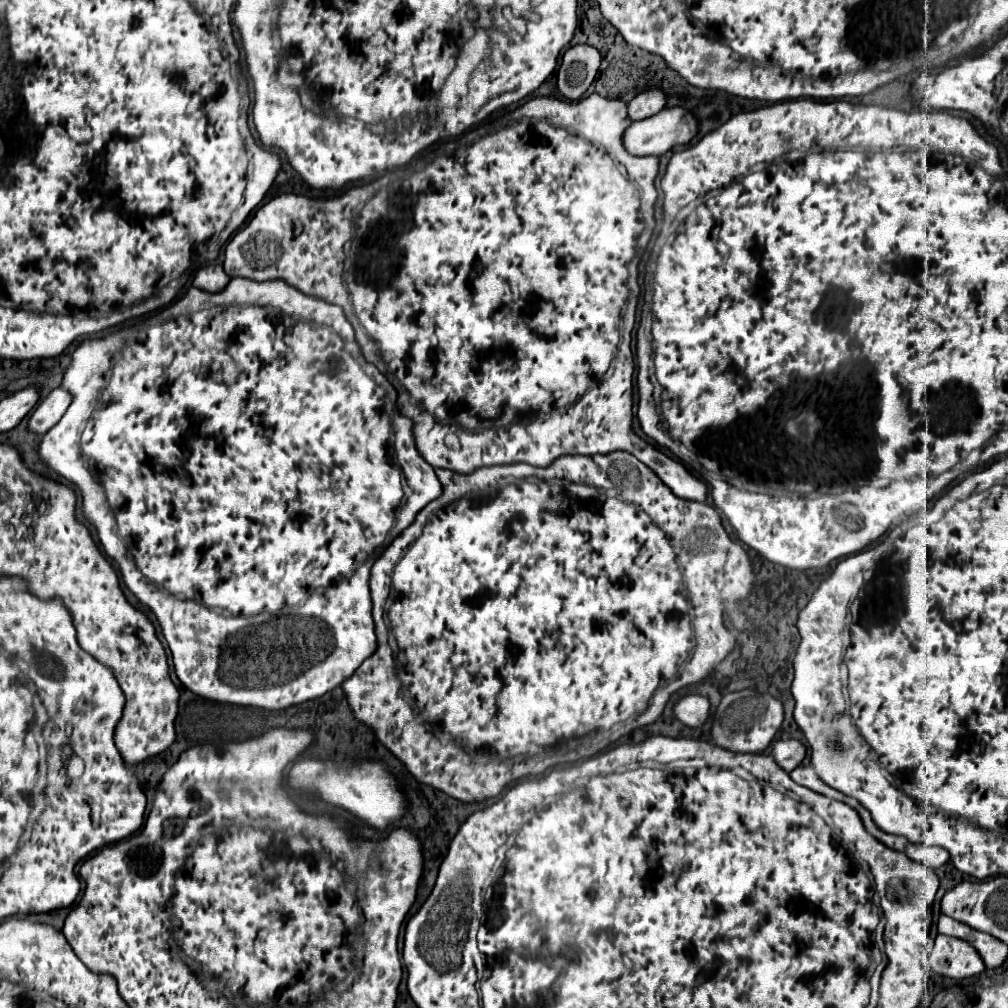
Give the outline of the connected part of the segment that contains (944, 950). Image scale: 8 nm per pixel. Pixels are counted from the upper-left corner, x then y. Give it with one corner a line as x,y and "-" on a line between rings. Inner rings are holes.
944,934
936,936
936,944
930,952
930,966
934,972
956,980
976,976
984,970
980,954
968,942

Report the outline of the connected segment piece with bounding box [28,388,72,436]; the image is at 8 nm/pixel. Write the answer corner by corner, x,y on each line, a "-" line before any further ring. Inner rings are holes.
62,388
52,390
44,400
38,402
38,406
34,408
30,420
28,420
28,432
32,434
44,434
52,428
52,424
56,424
60,420
60,416
66,412
68,404
70,404
70,394

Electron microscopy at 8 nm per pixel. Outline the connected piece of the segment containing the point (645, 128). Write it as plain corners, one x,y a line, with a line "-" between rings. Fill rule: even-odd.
664,108
652,118
632,122
624,132
624,148
632,156
662,156
674,146
688,144
698,132
696,118
682,108

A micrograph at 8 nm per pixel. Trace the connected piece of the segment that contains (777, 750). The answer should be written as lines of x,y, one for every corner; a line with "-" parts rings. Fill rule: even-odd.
776,740
772,744
772,758
776,760
776,764
786,770
792,772
804,758
806,748
798,742
798,740

